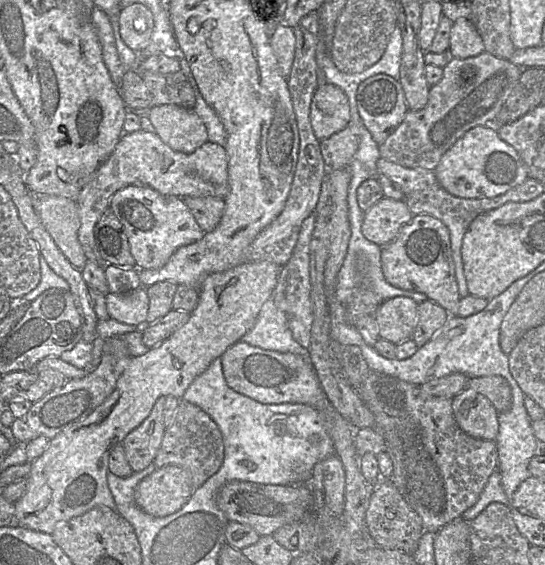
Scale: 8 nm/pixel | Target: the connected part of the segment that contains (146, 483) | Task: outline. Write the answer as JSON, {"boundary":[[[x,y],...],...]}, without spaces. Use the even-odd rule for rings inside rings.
{"boundary":[[[168,465],[156,468],[137,485],[134,499],[139,508],[154,517],[166,517],[179,511],[194,492],[189,473]]]}

